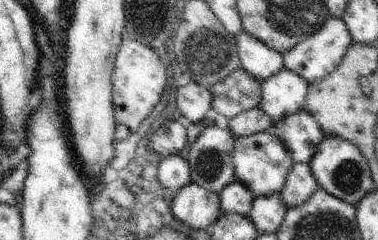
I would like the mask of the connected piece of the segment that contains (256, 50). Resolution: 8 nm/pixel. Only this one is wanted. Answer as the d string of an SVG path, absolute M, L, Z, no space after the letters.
M243 30L236 36L240 67L251 73L251 77L265 81L284 68L283 54L267 47Z

